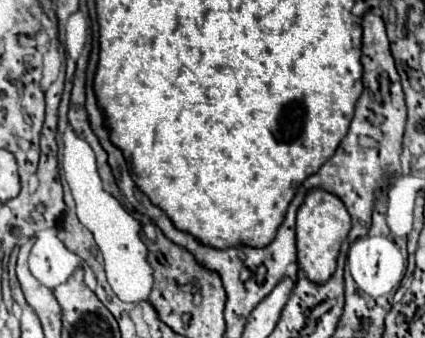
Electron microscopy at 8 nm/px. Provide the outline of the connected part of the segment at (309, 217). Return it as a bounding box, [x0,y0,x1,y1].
[297,189,351,283]

